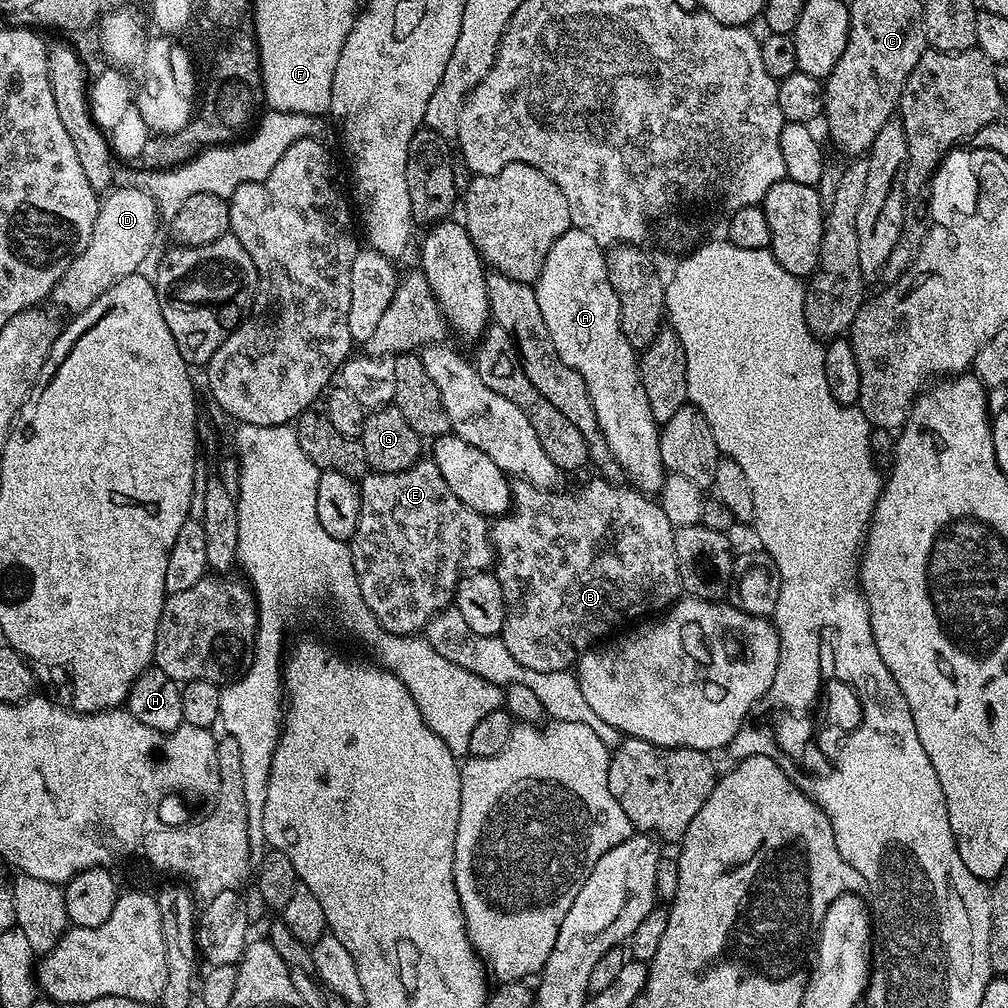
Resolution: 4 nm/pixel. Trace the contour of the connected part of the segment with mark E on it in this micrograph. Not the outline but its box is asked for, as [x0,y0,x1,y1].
[350,458,494,636]

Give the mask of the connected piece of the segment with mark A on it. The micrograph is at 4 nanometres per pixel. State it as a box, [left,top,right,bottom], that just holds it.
[534,228,666,494]

